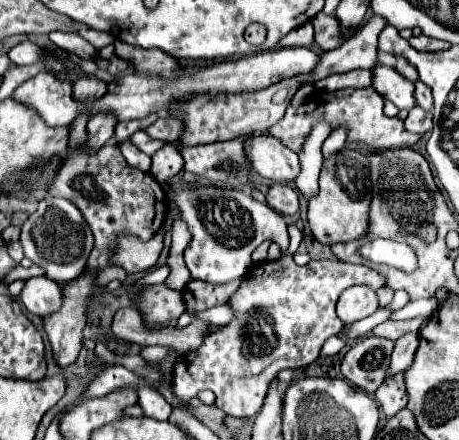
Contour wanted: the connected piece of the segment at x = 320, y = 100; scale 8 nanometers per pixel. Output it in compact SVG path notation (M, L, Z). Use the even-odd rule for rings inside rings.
M339 89L339 91L315 91L313 97L305 105L293 107L289 105L285 117L269 127L265 135L277 137L285 147L289 147L295 153L301 153L301 145L305 143L305 137L309 137L309 129L319 123L327 121L331 129L345 127L347 129L347 143L367 143L375 151L385 151L385 149L397 149L397 147L411 147L419 141L417 135L405 131L403 121L399 117L387 117L383 113L383 97L373 89Z

